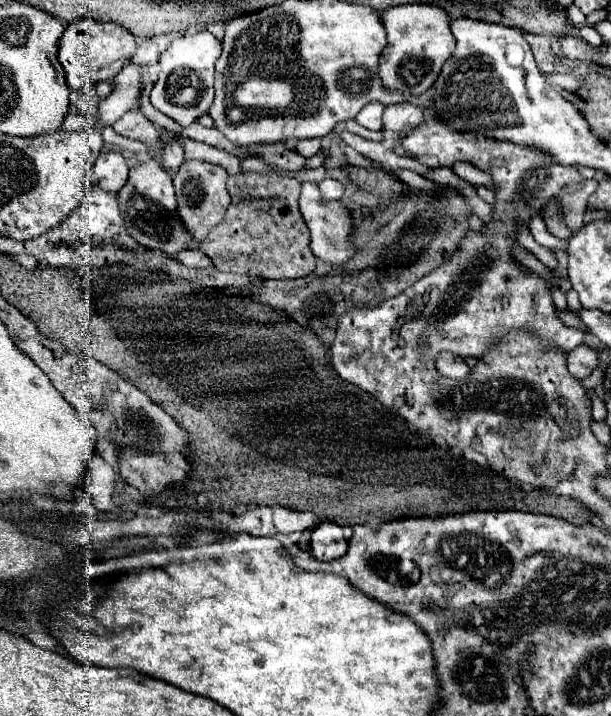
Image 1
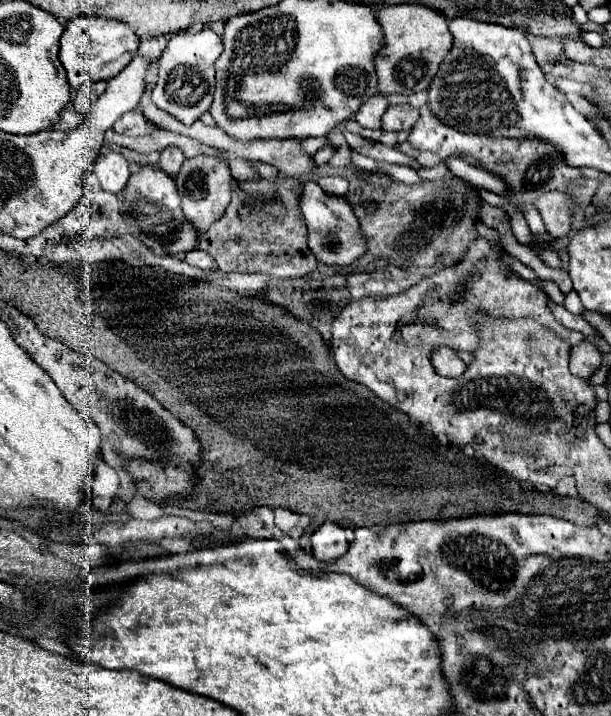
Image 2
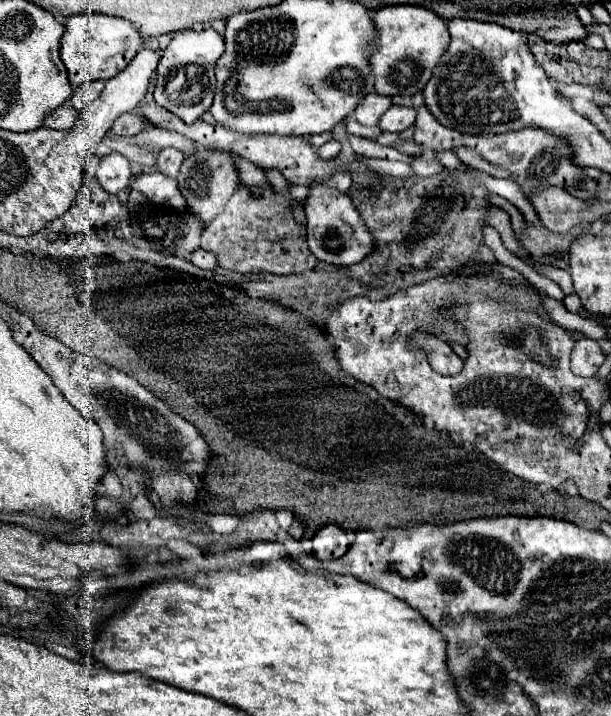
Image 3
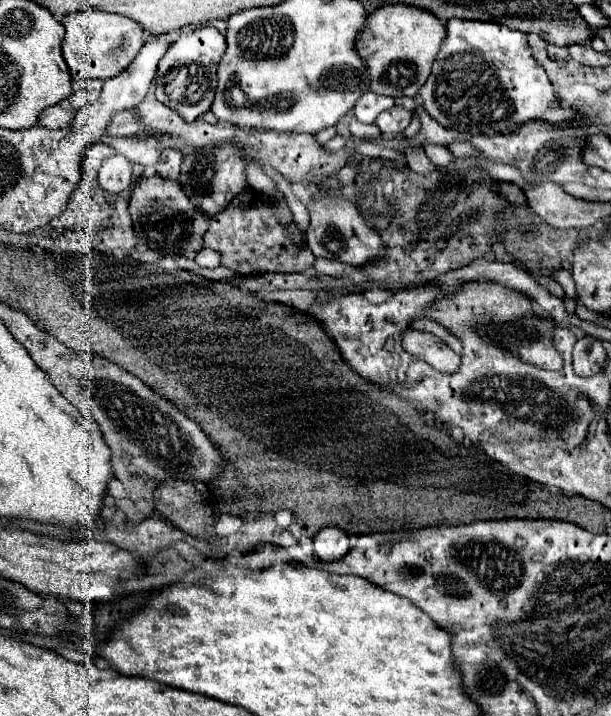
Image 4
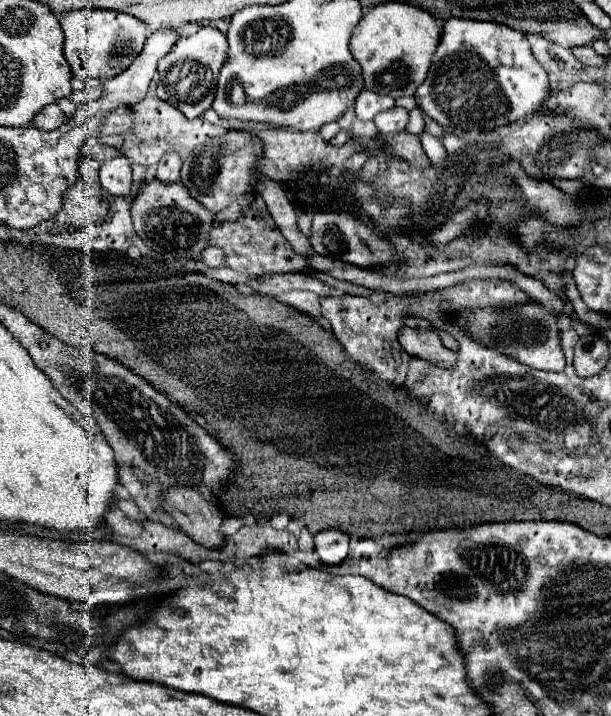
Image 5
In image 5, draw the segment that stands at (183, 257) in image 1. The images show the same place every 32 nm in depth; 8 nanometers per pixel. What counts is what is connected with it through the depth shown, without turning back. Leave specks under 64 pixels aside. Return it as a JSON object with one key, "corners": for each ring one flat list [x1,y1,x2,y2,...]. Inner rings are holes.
{"corners":[[208,246,204,252,202,252,202,258,200,258,206,266,222,266,224,262,224,252,220,248,214,248,214,246]]}

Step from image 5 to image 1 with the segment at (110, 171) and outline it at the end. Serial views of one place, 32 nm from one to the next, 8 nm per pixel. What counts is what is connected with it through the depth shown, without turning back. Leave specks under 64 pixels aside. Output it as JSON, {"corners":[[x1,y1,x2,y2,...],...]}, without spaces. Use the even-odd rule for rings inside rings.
{"corners":[[104,150,104,152,100,152,100,156,96,160,94,174,96,174,102,190,116,194,128,180,126,158,120,152]]}

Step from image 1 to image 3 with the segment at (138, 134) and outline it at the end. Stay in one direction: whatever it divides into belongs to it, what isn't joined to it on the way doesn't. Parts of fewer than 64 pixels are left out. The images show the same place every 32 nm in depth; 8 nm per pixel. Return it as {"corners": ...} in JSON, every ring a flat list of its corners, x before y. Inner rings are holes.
{"corners":[[124,112,114,120,110,132,116,134,116,136,136,136,144,128,148,128,148,126,136,112]]}

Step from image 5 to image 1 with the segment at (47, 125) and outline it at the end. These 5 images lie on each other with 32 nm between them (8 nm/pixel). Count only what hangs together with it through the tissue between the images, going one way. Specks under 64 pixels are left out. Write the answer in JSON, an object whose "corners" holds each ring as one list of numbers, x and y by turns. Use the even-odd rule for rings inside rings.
{"corners":[[74,110,68,112,68,116,64,116,64,122,62,122,62,130,68,130,68,132,74,132,74,130,82,130,84,126,88,124,88,120,80,114,76,114]]}

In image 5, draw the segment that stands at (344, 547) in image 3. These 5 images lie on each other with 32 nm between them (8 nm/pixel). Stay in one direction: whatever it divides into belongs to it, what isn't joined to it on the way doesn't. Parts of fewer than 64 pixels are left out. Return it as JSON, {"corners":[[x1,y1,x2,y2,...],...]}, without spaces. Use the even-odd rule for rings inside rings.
{"corners":[[322,530,314,536,316,554,328,566,342,564,348,558,348,542,350,536,340,530]]}

